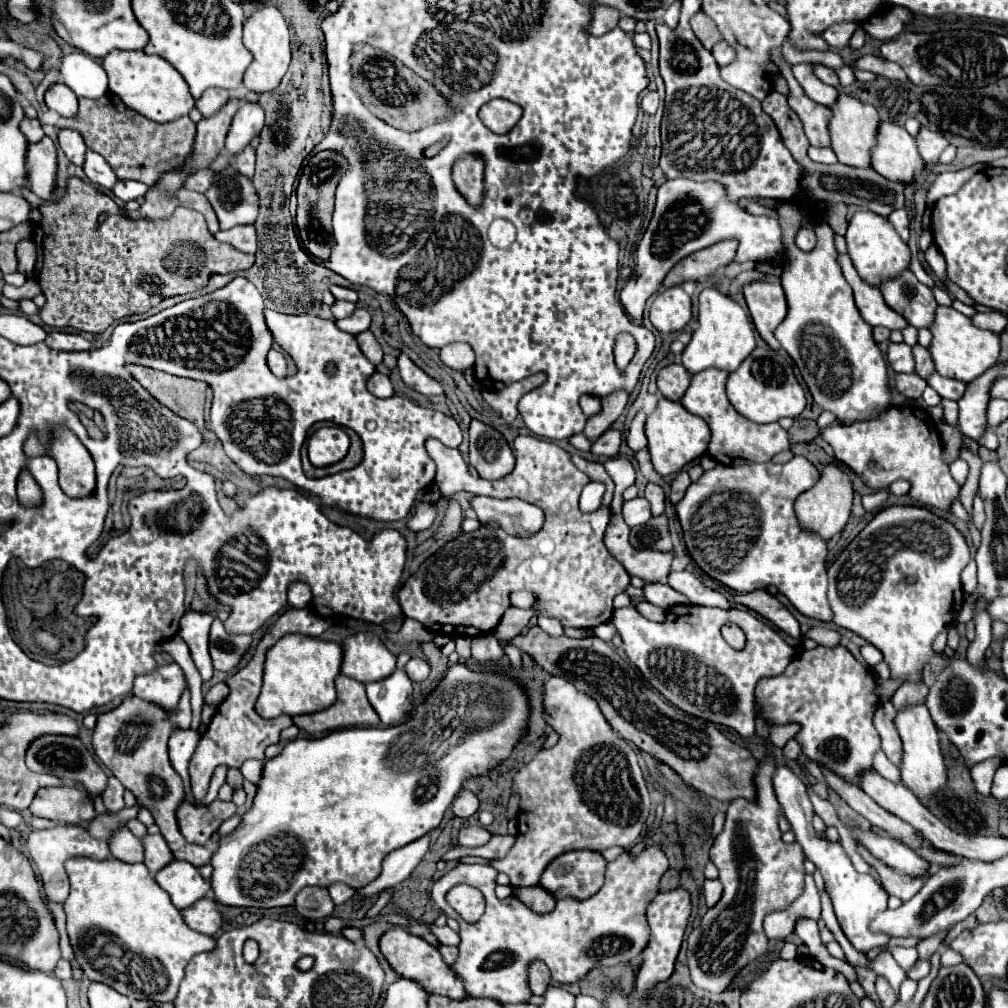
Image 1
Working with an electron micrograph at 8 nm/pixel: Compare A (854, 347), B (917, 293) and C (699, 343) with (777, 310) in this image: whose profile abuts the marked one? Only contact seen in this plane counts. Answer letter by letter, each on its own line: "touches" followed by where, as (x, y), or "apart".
A: touches (785, 315)
B: apart
C: touches (750, 318)

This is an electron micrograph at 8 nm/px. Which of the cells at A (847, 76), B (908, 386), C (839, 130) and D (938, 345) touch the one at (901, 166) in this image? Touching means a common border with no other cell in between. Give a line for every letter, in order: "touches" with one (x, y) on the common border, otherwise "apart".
A: apart
B: apart
C: touches (875, 144)
D: apart

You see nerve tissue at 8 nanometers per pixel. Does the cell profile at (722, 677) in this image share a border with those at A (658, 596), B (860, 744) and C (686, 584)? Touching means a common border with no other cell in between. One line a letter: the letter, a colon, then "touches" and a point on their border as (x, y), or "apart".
A: touches (678, 604)
B: touches (772, 676)
C: touches (711, 606)

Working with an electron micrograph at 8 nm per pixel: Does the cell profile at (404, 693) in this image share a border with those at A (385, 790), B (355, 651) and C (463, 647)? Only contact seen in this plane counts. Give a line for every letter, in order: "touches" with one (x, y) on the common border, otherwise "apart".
A: touches (402, 722)
B: touches (381, 679)
C: apart

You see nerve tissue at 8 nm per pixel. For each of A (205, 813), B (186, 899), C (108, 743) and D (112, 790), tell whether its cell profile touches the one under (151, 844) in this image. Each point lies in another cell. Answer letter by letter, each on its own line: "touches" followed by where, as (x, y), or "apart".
A: apart
B: touches (163, 867)
C: touches (167, 844)
D: apart

